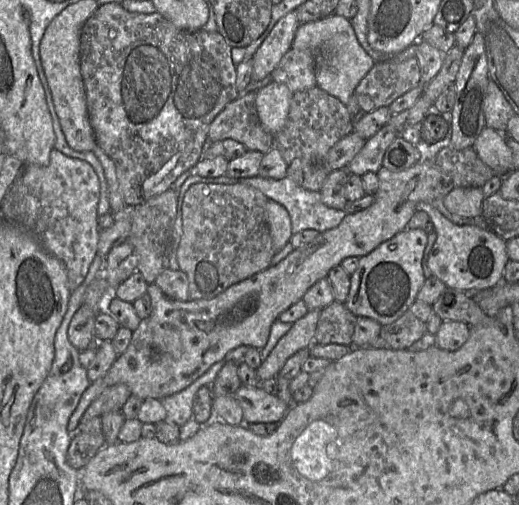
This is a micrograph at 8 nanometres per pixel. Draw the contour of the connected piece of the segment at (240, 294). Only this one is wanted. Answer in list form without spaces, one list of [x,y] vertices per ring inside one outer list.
[[[422,160],[399,172],[390,171],[382,166],[376,175],[379,179],[379,187],[375,194],[375,200],[370,207],[353,214],[346,214],[337,227],[320,233],[311,242],[294,249],[278,264],[269,266],[254,276],[230,286],[214,298],[178,301],[166,296],[155,283],[149,284],[147,295],[152,304],[151,314],[140,321],[138,328],[132,332],[132,338],[127,349],[117,356],[108,372],[98,380],[91,382],[81,395],[79,403],[67,424],[70,437],[81,434],[78,431],[78,425],[84,412],[110,386],[125,384],[133,396],[142,400],[148,398],[161,400],[191,385],[212,365],[222,360],[227,353],[235,348],[249,346],[261,350],[268,341],[271,326],[282,312],[302,300],[312,285],[327,277],[329,271],[340,265],[345,258],[365,256],[384,241],[406,229],[407,223],[417,211],[418,203],[430,204],[455,224],[477,225],[487,228],[482,216],[462,217],[447,210],[443,203],[444,197],[456,186],[451,177],[440,170],[435,160]]]

